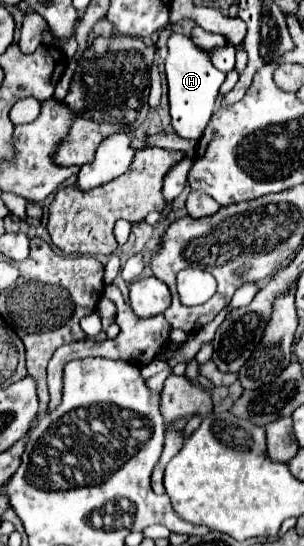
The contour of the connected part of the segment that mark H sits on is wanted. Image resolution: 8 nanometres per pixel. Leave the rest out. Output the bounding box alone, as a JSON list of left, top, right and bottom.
[165,32,225,140]

